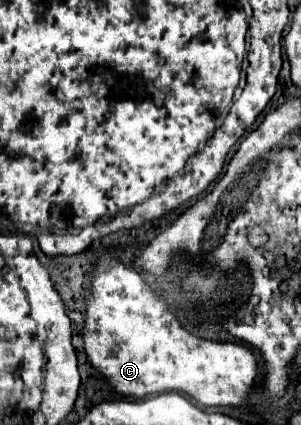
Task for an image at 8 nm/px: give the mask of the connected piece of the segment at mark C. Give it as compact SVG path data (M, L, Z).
M104 254L98 262L92 282L92 296L86 300L86 324L82 330L84 350L88 354L90 364L106 376L108 384L124 394L142 398L156 392L186 392L194 400L204 406L246 406L246 398L250 388L254 386L256 376L256 358L254 354L240 342L218 342L206 340L190 334L182 328L178 318L166 308L166 304L150 292L148 284L134 268L126 268L112 258L112 254Z

